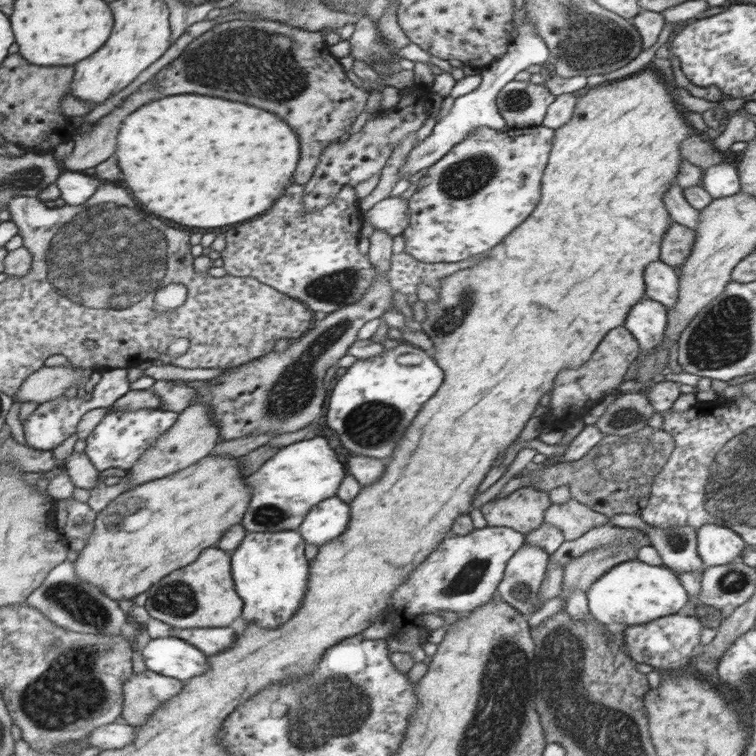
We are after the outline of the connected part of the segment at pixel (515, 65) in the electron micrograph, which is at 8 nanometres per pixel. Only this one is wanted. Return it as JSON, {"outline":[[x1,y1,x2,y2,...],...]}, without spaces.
{"outline":[[523,18,523,24,516,29,516,36,510,50,507,50,507,55,503,54,497,62,491,62,487,67,478,70,480,74,479,85,460,97,454,98,449,113,437,121,431,129,431,134,419,141,417,145,409,151,407,158,404,160,398,170,398,180,404,176,411,176,418,170,423,170,437,162,448,150,453,148,453,145,461,139,467,138,476,128,487,127,493,130,506,129,505,121,499,115,496,108,496,94,507,84,513,80,513,76,521,70,525,70,533,64,550,65,551,54,543,44,541,36,535,34,534,24,529,22,529,18]]}

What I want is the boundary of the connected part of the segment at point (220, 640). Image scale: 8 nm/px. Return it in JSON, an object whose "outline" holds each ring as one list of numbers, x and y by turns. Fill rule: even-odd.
{"outline":[[175,628,175,634,208,655,229,650,237,640,233,628]]}

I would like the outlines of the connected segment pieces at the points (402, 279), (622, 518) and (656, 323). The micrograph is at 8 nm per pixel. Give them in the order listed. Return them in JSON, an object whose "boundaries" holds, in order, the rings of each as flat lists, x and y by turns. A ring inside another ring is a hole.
{"boundaries":[[[401,252,400,254,392,254,390,259,390,270,386,274,386,278,390,281,391,302,387,306,387,310,398,310,393,306,392,296,397,292,403,296,415,293,417,284,425,284,435,291,446,276,476,265,483,260,483,253,474,257,454,262,454,263,426,263,415,258,411,258,409,254]],[[617,514,609,517,609,524,617,528,636,529,645,534,649,544,659,554,662,565,675,574,703,569,698,557,697,532,689,526,653,527,644,523,639,514]],[[647,296,630,309,624,327,637,339,640,355,653,352,662,341,668,321,666,311,660,302]]]}

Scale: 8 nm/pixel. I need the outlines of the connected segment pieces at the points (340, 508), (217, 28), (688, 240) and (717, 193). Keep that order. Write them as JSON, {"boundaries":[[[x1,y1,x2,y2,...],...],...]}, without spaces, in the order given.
{"boundaries":[[[335,496,315,505,303,518,297,532,304,542,319,547,334,540,335,537,340,537,349,523,350,505,341,502]],[[267,19,226,21,216,24,196,38,179,58,155,74,156,92,161,92,161,98,175,94,211,94,217,98,247,102,251,106,271,110,271,114,279,114,279,118,287,118,287,122,295,126,299,142,303,142,303,162,299,162,299,170,295,170,293,184,304,185,313,176,323,150,335,144,335,140,345,132,345,128,356,120,357,114,363,112,363,104,369,93,363,92,361,87,353,86,345,78,341,66,333,56,327,56,325,50,317,52,315,48,327,48,320,32,301,30,281,21]],[[672,221,659,244,658,260,672,268,680,268,690,257,695,235,692,229]],[[730,156,726,162,710,166,702,171,700,186,714,198,731,196,740,190,739,175,736,168,738,156]]]}

